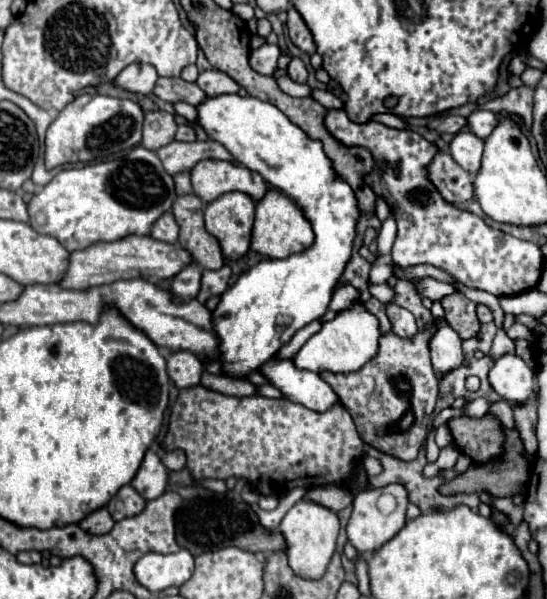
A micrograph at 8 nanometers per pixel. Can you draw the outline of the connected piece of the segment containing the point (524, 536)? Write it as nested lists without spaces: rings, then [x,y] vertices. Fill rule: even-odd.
[[[523,522],[523,524],[521,524],[521,528],[519,528],[519,532],[515,534],[515,542],[517,542],[517,546],[525,552],[525,556],[527,556],[527,544],[529,544],[529,540],[531,540],[531,534],[529,534],[527,524]]]

